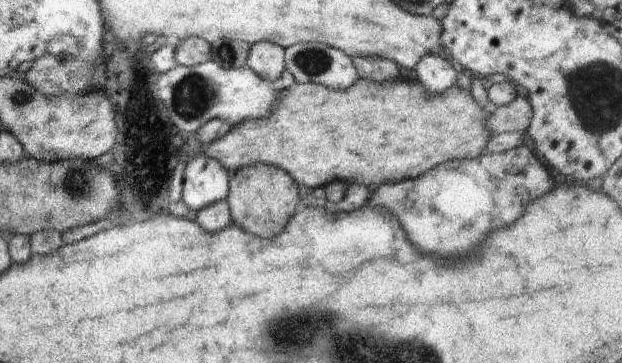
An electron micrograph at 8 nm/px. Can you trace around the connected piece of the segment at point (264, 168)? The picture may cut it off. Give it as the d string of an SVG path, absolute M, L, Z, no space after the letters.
M265 163L243 166L230 175L229 192L226 196L232 224L241 226L241 230L249 234L257 234L261 238L273 238L281 234L285 224L303 205L299 202L299 188L284 170L267 166Z

